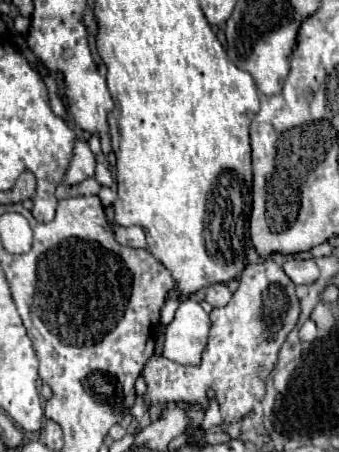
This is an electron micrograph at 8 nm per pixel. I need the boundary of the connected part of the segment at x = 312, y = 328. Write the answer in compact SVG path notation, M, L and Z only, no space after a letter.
M308 319L308 321L300 327L298 335L300 335L302 341L314 341L314 339L316 339L316 323L314 323L312 319Z

